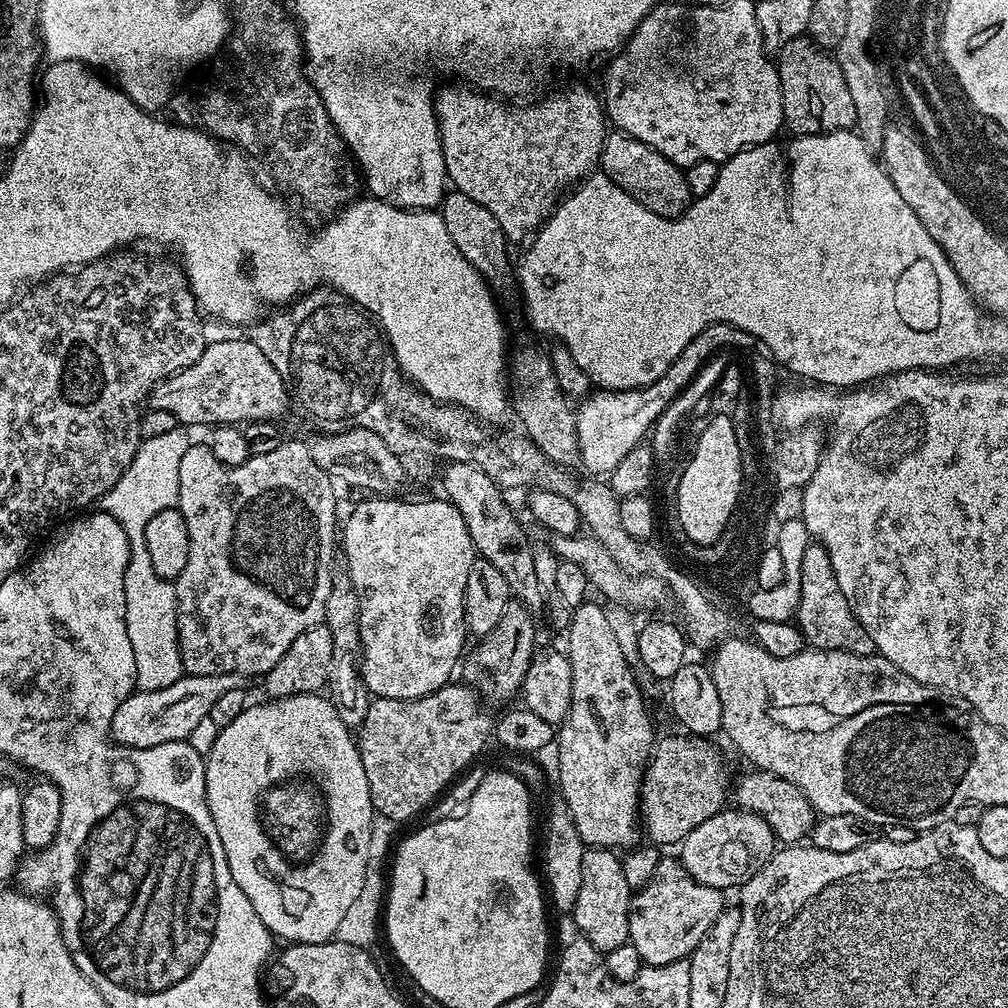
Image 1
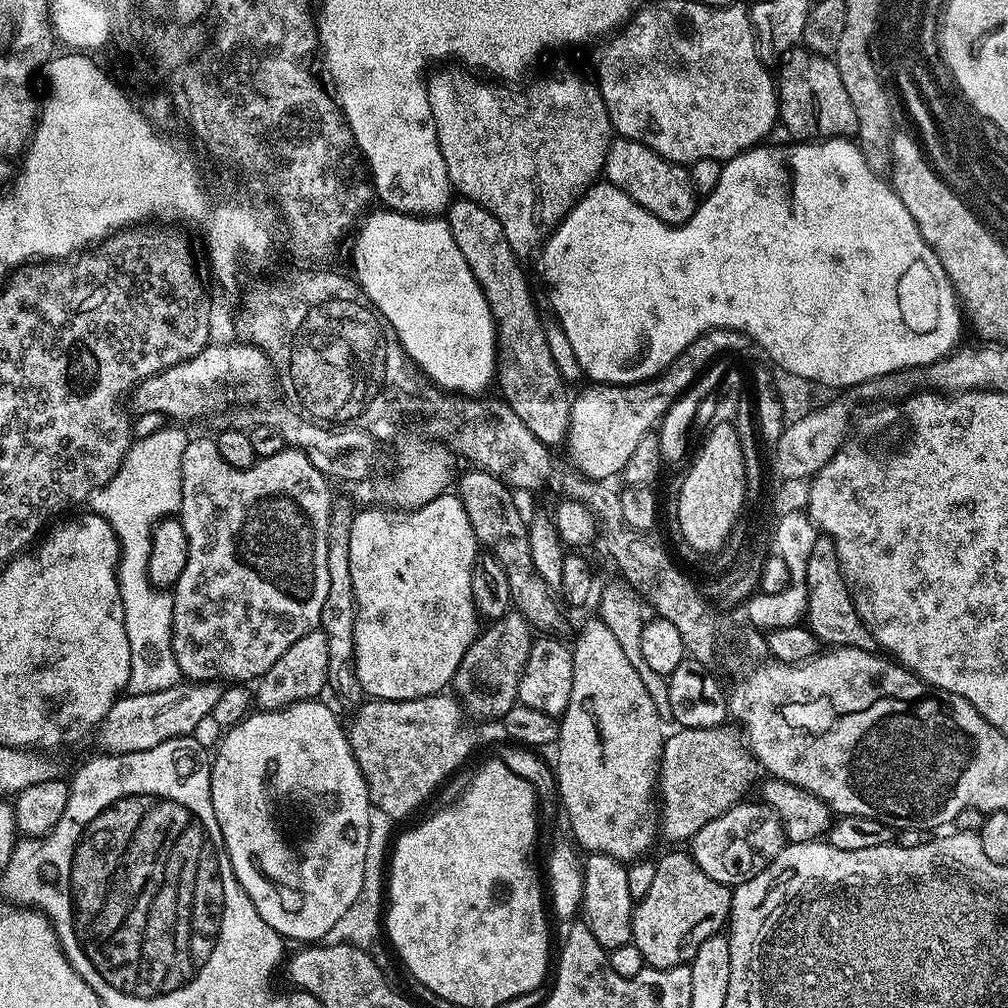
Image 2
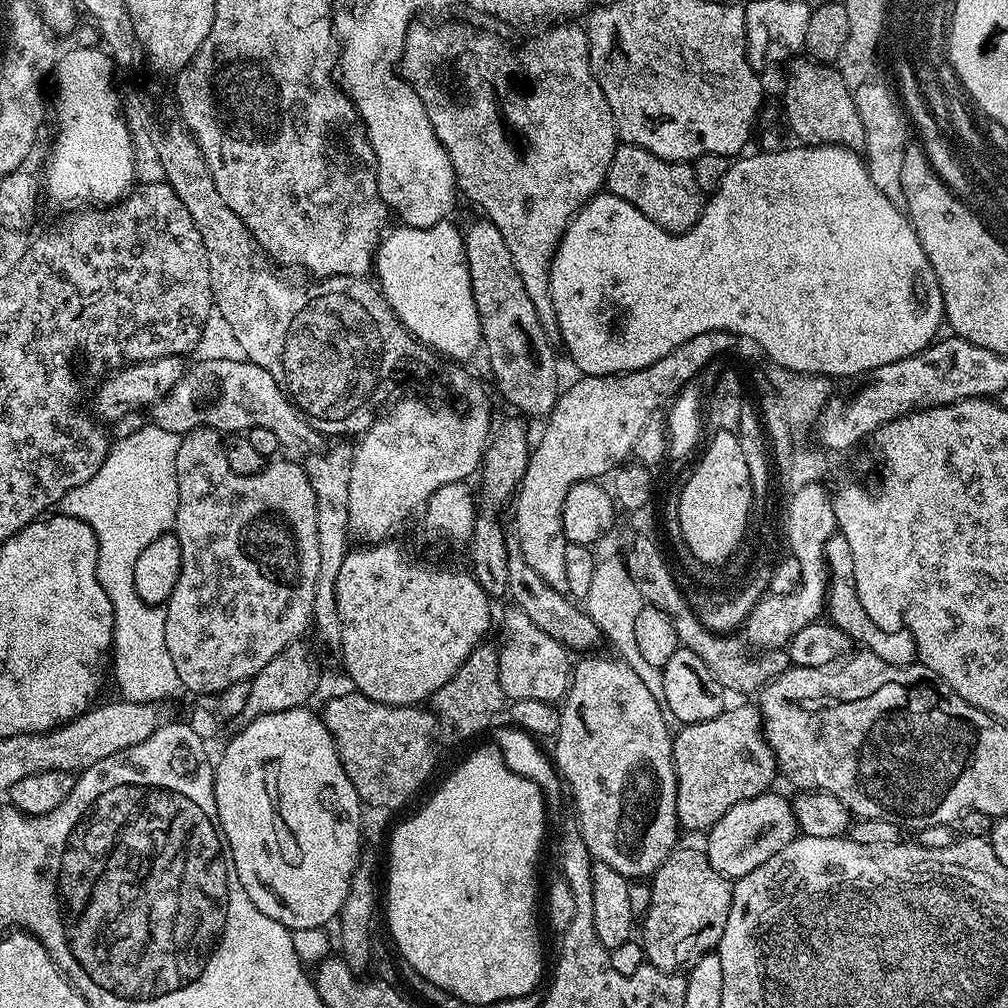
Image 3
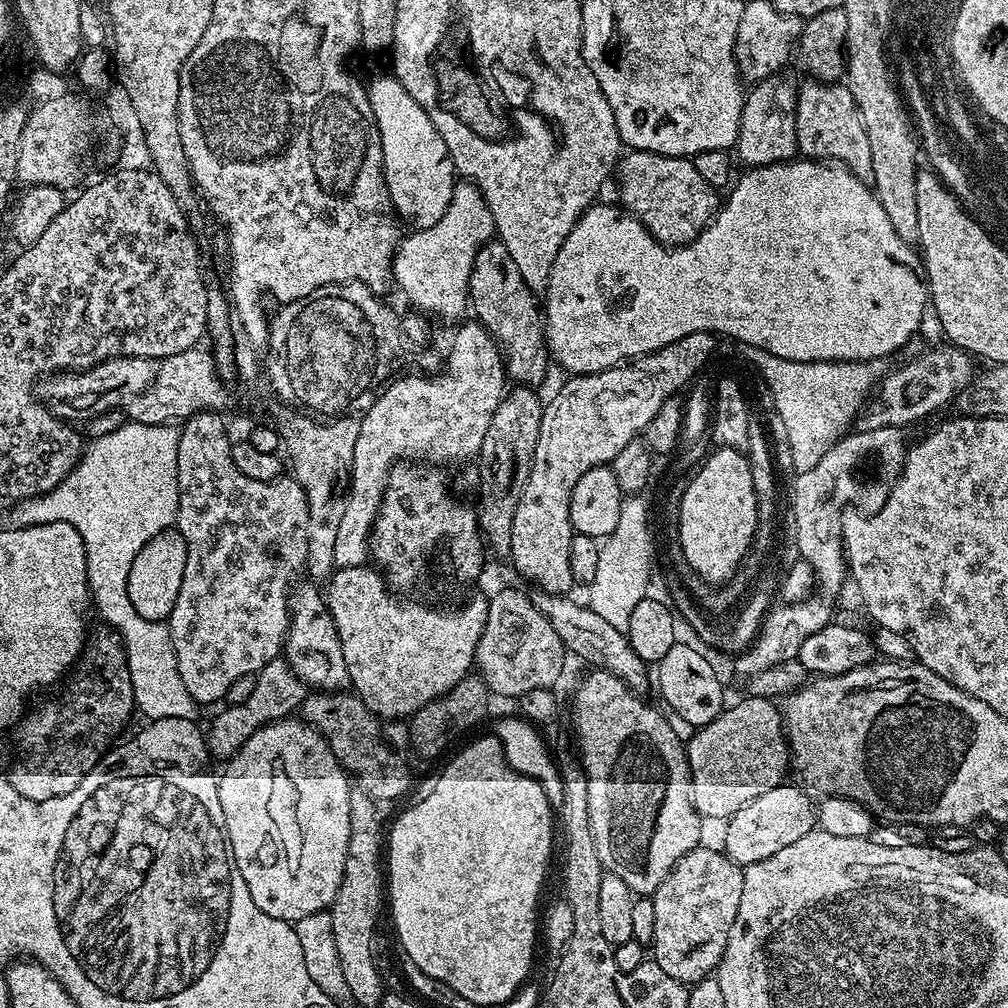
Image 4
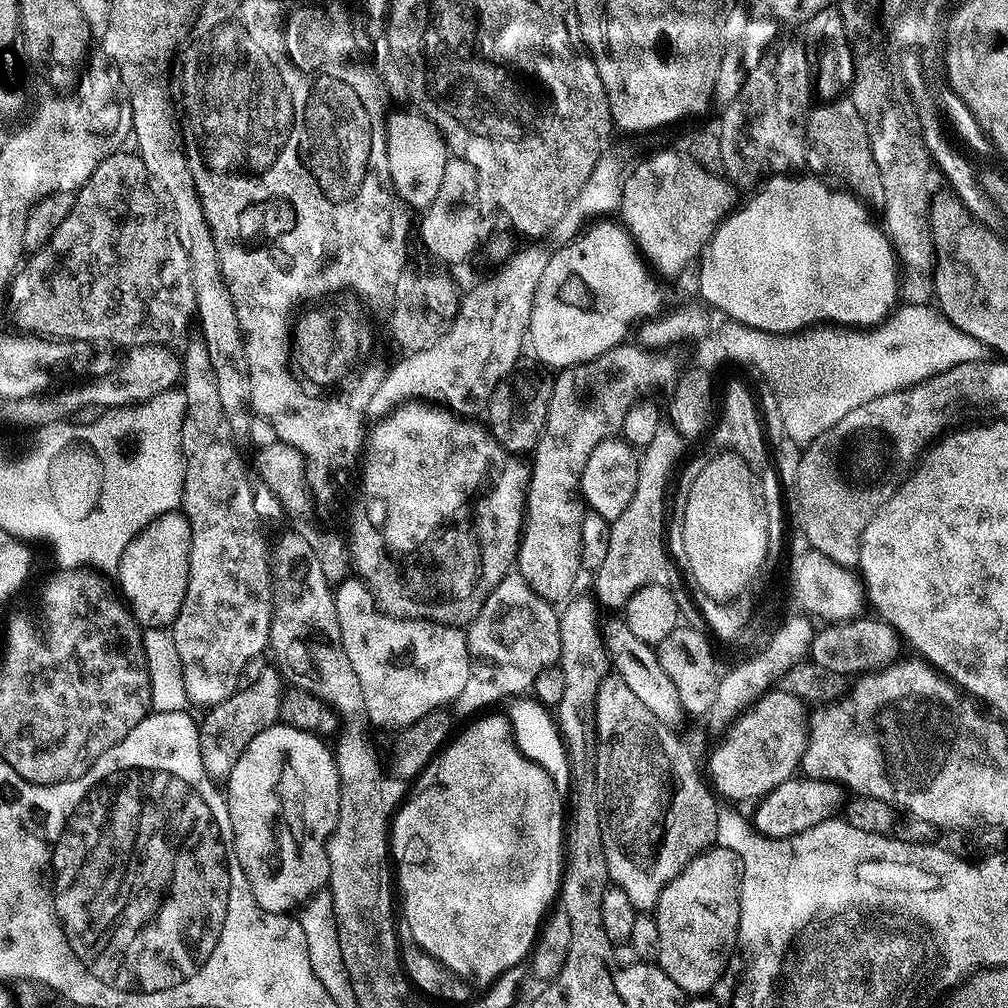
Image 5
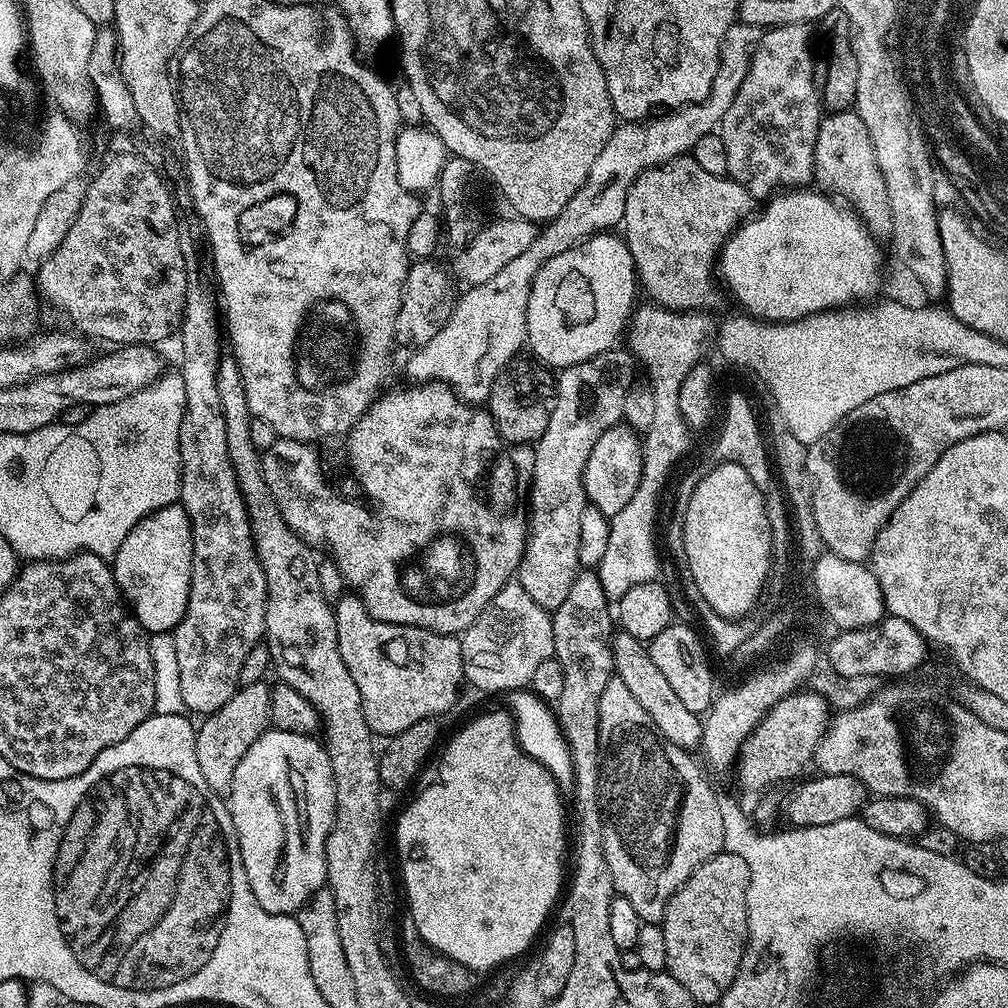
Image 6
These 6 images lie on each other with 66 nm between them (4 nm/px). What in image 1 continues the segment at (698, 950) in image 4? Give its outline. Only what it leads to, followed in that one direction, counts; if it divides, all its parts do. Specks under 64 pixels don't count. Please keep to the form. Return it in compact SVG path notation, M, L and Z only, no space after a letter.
M661 858L658 870L654 870L654 878L650 878L650 882L633 895L628 911L628 939L634 950L638 950L641 961L653 968L661 968L679 960L687 960L698 942L706 938L710 926L714 926L724 912L724 896L721 889L696 880L679 859Z

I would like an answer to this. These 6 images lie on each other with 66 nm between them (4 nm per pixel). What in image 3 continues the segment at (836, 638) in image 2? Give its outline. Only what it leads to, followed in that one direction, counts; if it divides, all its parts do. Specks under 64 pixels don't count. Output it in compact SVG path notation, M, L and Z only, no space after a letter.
M839 534L824 543L824 562L828 570L828 595L826 597L826 616L831 624L838 630L842 630L852 641L865 652L873 652L882 662L890 666L906 666L917 663L916 643L914 638L905 628L899 628L897 632L886 630L866 614L866 609L858 598L858 590L854 583L854 562L850 554L850 546L846 538Z

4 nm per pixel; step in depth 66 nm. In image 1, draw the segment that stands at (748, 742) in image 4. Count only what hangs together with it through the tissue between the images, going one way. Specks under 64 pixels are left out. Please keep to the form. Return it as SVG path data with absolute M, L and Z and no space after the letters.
M691 734L668 736L655 741L651 757L644 770L644 782L640 785L640 819L643 831L653 845L679 845L694 830L694 826L702 826L706 818L714 818L714 814L725 811L730 800L730 780L728 784L728 764L724 756L711 743L711 739Z

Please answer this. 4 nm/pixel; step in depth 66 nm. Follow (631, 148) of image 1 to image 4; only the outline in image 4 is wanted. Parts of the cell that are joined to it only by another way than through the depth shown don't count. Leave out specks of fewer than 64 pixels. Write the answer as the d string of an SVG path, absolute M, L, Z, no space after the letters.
M628 150L621 155L618 161L618 176L620 172L620 200L619 203L623 205L625 209L631 215L635 216L636 219L642 222L642 226L648 228L648 233L655 238L659 244L667 244L669 246L679 246L681 244L688 244L691 240L696 238L696 235L699 234L708 225L709 220L716 215L722 200L719 196L717 189L714 189L710 186L710 182L706 182L706 178L702 178L702 174L698 174L696 167L692 165L691 159L682 157L682 156L659 156L653 152L638 152L635 150Z

